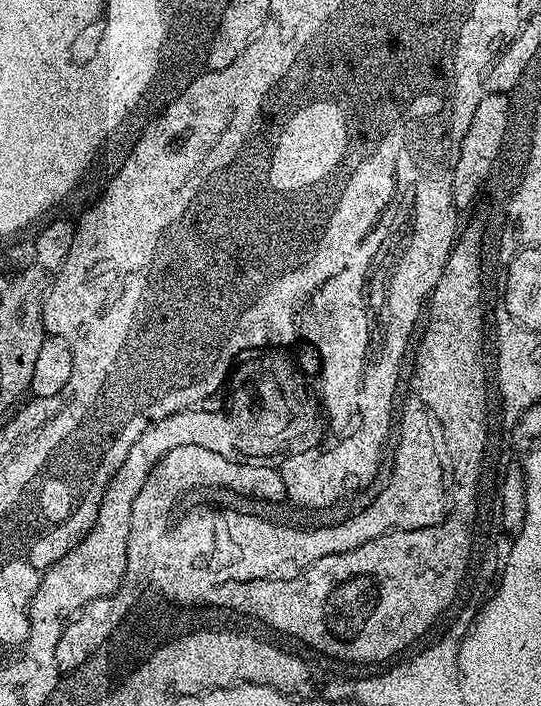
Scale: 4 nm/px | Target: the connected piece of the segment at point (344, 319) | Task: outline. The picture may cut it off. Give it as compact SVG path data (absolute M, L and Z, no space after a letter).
M380 208L380 216L372 220L372 228L360 236L360 244L352 248L352 256L332 272L332 276L324 276L296 308L292 308L292 340L296 336L308 336L312 344L302 354L302 362L314 362L324 356L324 368L360 368L362 352L366 344L366 322L364 322L364 305L368 303L366 296L366 280L372 272L386 240L383 230L384 208Z

